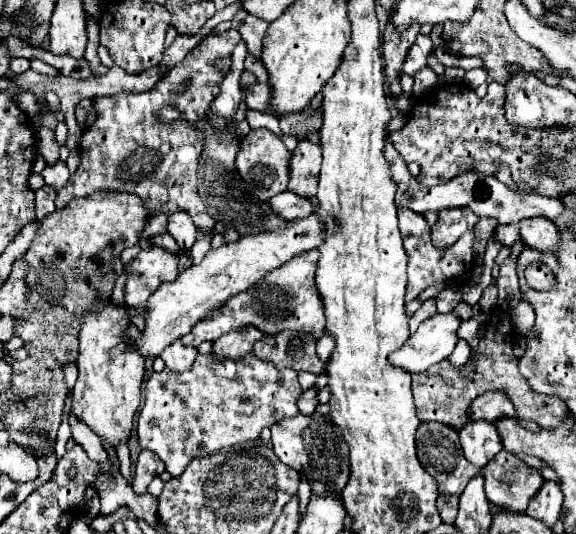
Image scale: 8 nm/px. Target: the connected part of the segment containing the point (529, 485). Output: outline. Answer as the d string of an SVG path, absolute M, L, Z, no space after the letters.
M501 451L497 459L491 459L483 467L485 493L493 505L509 511L525 513L529 501L543 485L543 477L537 469L527 467L509 451Z

